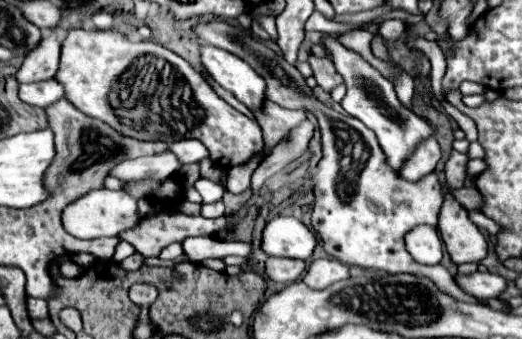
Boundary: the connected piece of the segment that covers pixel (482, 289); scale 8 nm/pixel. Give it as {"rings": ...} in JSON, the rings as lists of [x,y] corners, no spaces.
{"rings":[[[456,273],[454,281],[464,289],[468,295],[474,295],[478,299],[496,299],[502,289],[506,287],[506,279],[496,275],[496,273],[472,273],[472,275],[462,275]]]}

